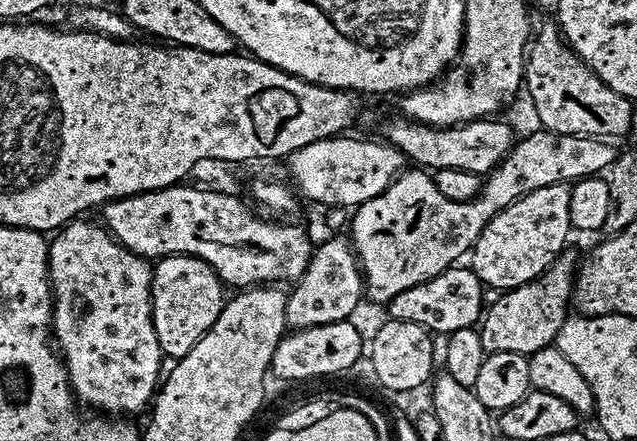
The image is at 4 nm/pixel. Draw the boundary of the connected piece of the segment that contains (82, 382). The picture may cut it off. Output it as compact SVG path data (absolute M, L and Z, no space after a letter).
M82 222L67 223L48 243L52 335L66 364L70 390L77 402L91 403L94 409L102 413L121 413L126 417L134 417L137 411L145 412L151 406L160 386L160 376L163 374L164 356L160 341L156 337L150 300L150 282L154 279L152 263L149 258L129 251L123 243L111 236L105 226L97 222Z

